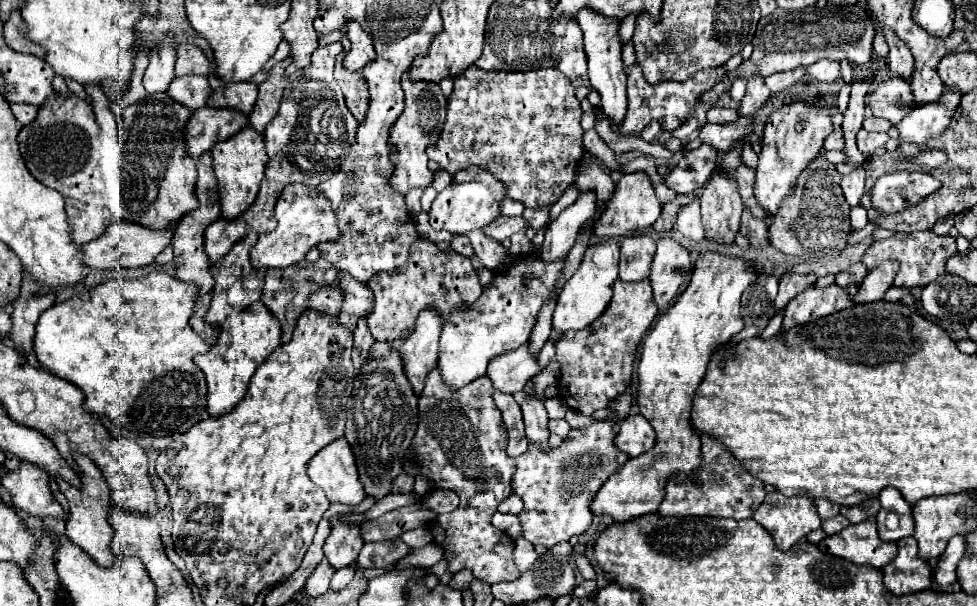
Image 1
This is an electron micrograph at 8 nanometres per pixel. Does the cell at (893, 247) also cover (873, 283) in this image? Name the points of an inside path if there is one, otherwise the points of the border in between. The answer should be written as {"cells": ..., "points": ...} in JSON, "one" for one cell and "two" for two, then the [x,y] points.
{"cells":"two","points":[[867,271],[870,271],[872,268],[876,269],[881,263],[884,263],[886,260],[897,260],[899,262],[899,272],[896,274],[893,285]]}

